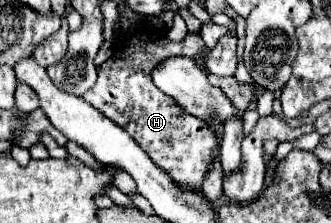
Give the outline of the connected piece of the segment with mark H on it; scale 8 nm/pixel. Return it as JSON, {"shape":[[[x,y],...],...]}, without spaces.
{"shape":[[[149,29],[121,33],[115,55],[97,67],[97,83],[91,91],[87,91],[87,95],[83,95],[83,99],[107,119],[113,119],[113,123],[123,127],[129,135],[135,135],[137,145],[177,183],[191,183],[191,187],[199,187],[199,191],[217,149],[215,135],[203,119],[187,115],[187,111],[177,107],[173,99],[159,91],[151,83],[151,71],[155,69],[155,59],[157,63],[171,55],[187,55],[197,59],[203,55],[203,51],[203,39],[197,33],[189,33],[179,43],[169,41],[165,31],[159,31],[157,35]]]}

